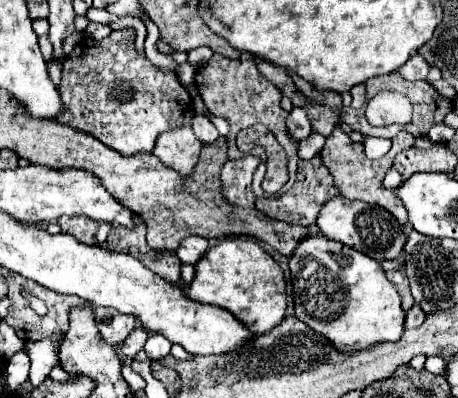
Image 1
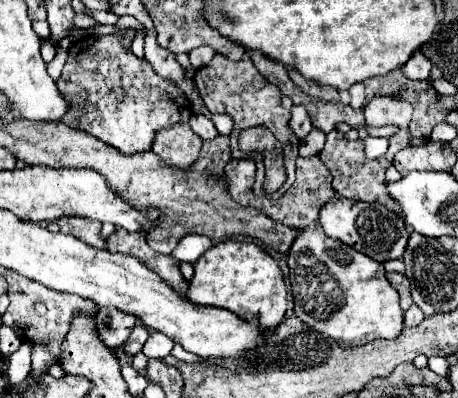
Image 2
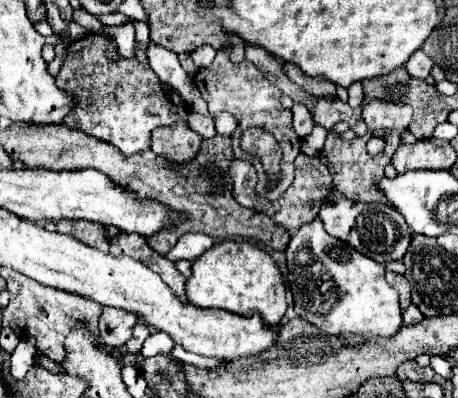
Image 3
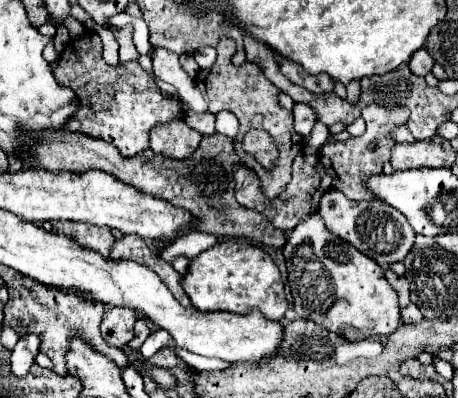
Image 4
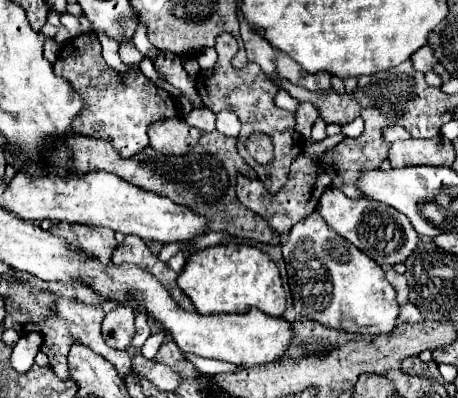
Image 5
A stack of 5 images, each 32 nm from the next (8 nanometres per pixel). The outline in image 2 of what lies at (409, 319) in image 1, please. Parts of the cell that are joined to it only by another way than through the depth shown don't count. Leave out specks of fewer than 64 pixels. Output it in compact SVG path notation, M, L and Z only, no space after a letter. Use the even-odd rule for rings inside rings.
M412 304L404 314L404 326L418 326L424 320L424 314L416 304Z

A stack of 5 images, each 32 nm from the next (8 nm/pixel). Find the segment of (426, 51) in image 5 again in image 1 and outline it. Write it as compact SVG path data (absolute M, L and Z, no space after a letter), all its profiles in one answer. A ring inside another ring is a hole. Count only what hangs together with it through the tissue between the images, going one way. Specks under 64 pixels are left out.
M414 54L402 68L400 68L400 76L408 82L416 82L416 80L426 80L430 72L430 66L426 64L426 60L420 54Z

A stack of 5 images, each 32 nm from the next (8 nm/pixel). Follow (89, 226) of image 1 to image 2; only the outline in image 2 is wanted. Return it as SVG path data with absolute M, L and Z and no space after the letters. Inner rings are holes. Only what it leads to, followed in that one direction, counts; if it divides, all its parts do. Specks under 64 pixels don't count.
M64 216L64 220L58 220L58 226L60 232L72 234L78 240L84 240L86 244L92 244L94 248L106 248L106 242L100 238L100 224L92 220L68 220Z

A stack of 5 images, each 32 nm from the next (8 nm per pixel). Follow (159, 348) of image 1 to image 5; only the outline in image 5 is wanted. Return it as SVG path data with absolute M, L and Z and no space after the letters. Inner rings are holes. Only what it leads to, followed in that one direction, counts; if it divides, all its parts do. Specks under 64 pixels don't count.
M162 330L156 332L156 334L152 334L152 336L144 342L144 346L142 346L142 356L144 356L144 358L154 358L156 352L158 352L158 348L164 344L164 340L166 340L166 334L164 334Z

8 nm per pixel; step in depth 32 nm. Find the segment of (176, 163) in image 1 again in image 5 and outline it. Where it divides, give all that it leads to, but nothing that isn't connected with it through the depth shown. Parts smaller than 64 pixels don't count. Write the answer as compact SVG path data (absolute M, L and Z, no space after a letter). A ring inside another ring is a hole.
M170 118L152 124L148 136L150 136L150 146L156 152L184 156L192 150L192 146L196 146L202 134L196 128L188 126L184 118Z

